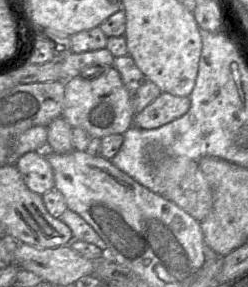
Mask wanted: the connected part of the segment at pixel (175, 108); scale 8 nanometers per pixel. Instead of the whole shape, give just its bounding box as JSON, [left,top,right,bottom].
[132,93,190,129]

